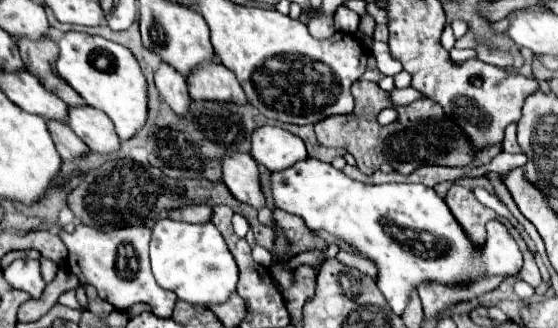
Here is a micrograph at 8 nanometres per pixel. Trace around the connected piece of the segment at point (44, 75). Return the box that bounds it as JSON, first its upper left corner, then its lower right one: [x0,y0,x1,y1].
[18,38,86,106]

